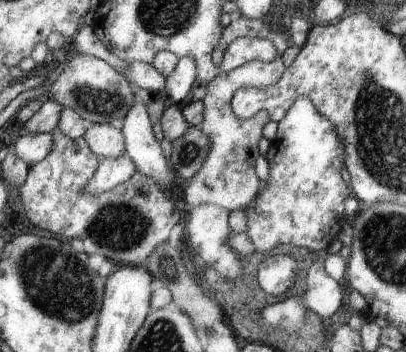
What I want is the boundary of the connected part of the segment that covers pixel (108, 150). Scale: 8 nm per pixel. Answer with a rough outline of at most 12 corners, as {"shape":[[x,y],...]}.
{"shape":[[95,123],[83,137],[100,159],[125,153],[116,124]]}

